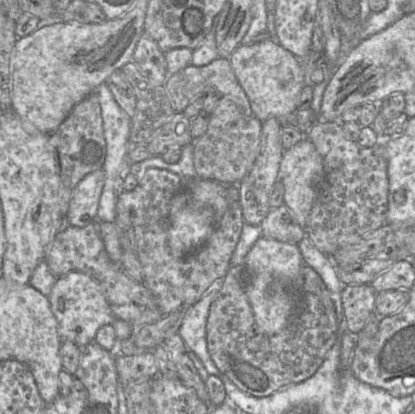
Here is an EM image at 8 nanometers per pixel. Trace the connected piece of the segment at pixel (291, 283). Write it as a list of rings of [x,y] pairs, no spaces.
[[[261,236],[251,247],[245,258],[245,292],[253,310],[257,331],[267,335],[278,334],[297,312],[301,299],[301,268],[304,264],[298,245]]]

